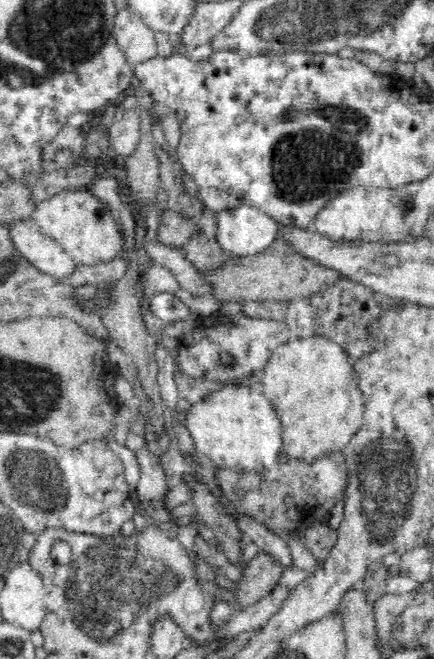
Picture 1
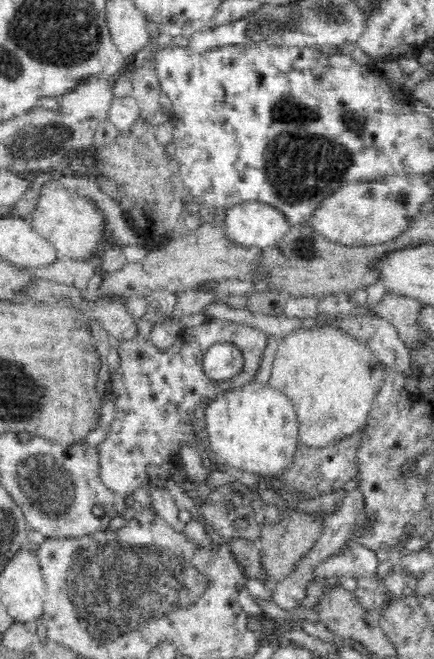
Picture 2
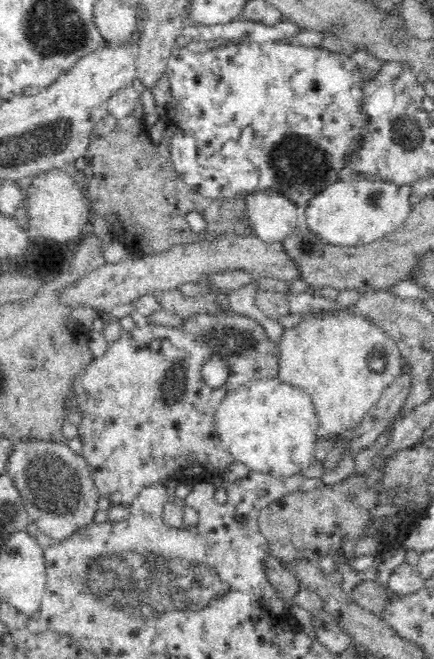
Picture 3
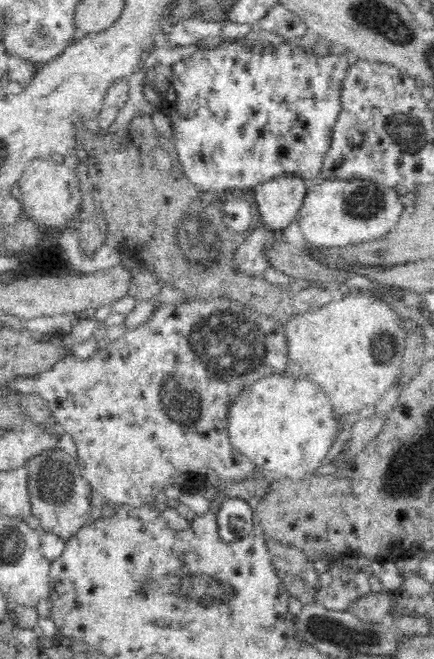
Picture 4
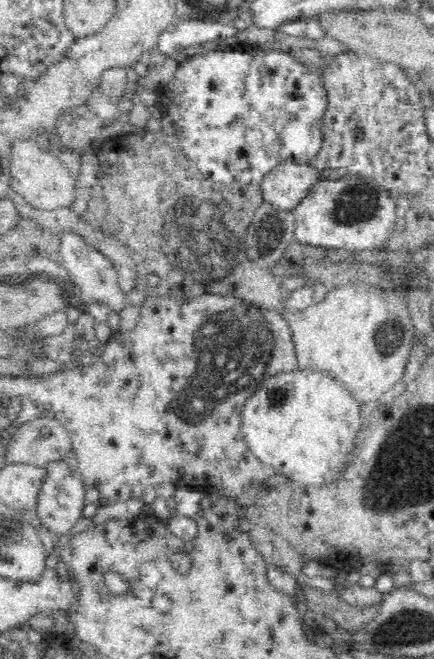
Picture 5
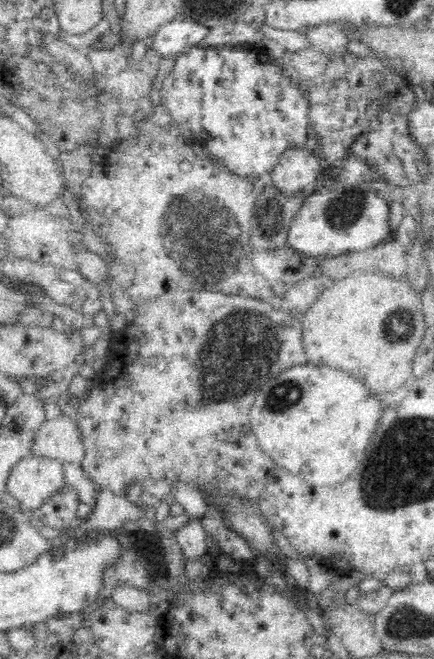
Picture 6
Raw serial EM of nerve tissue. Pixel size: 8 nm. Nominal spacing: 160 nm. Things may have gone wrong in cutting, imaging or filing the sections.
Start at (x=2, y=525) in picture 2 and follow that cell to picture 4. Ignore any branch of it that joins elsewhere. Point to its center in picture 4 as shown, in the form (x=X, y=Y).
(x=7, y=493)

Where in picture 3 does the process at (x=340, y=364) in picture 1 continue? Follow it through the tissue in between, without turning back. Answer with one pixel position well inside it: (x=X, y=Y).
(x=345, y=361)

